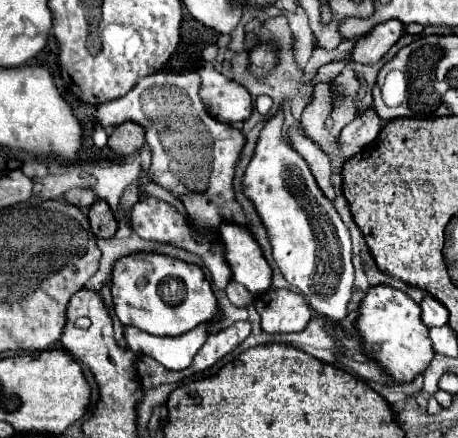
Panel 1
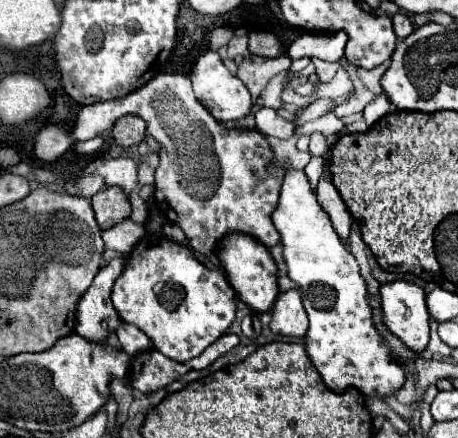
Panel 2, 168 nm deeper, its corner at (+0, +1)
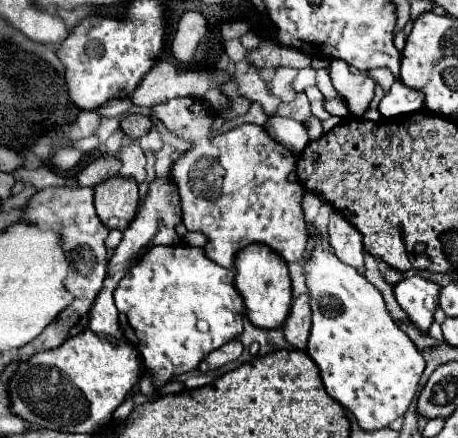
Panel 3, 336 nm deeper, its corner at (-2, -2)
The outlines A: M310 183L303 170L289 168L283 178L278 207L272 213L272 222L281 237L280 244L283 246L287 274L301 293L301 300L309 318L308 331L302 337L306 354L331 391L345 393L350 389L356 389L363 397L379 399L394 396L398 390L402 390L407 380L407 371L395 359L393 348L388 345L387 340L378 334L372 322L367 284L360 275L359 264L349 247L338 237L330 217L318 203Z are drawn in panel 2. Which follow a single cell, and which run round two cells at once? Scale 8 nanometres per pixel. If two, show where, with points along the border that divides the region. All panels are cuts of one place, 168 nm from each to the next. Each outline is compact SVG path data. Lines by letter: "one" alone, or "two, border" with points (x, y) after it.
A: one

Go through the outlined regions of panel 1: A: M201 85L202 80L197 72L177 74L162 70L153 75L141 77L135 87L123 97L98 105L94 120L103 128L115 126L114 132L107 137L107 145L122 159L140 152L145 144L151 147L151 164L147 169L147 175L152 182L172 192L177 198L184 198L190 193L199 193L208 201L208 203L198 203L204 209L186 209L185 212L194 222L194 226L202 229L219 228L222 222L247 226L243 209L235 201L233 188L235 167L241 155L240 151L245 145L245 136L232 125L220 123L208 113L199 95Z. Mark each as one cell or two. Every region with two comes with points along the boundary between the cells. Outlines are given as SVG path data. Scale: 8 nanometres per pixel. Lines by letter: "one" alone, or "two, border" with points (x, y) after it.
A: two, border (115, 126), (125, 121), (136, 122), (143, 129), (145, 143)

